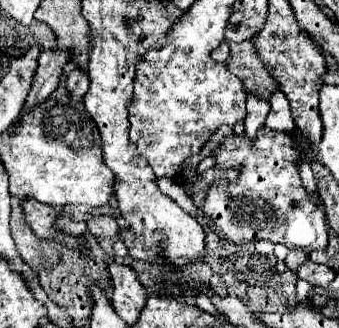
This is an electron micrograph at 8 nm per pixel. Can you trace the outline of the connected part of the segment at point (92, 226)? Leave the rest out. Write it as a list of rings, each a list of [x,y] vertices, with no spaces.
[[[93,216],[87,220],[87,230],[97,238],[113,238],[119,230],[113,216]]]

